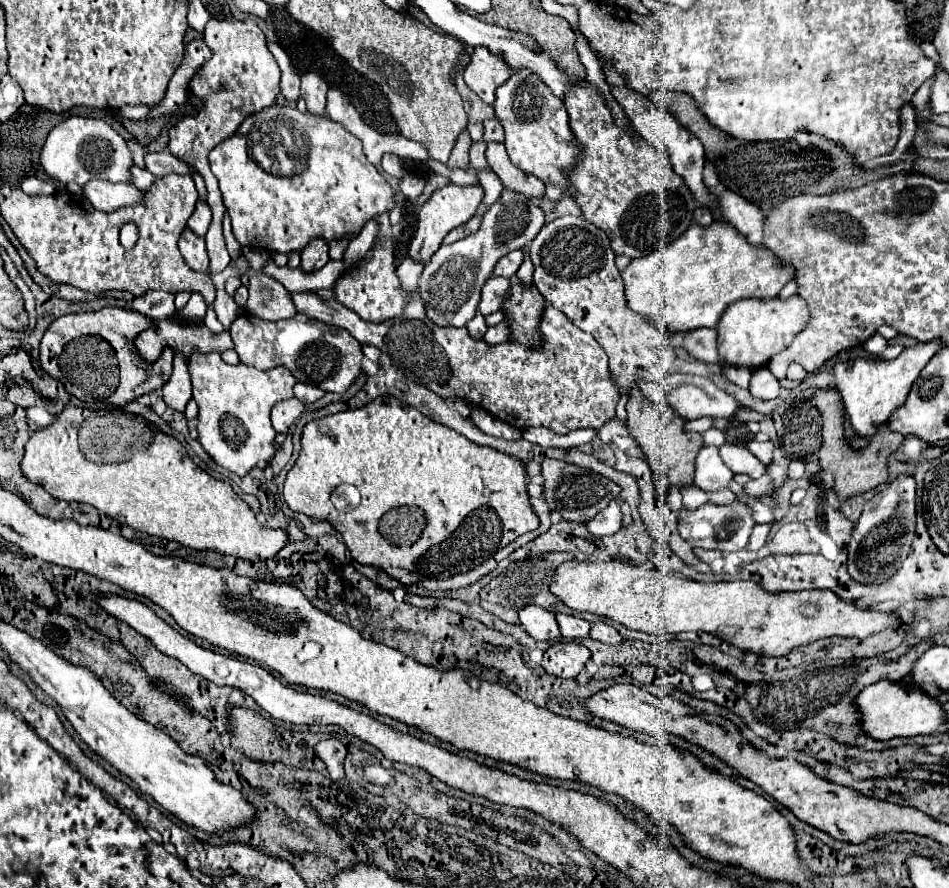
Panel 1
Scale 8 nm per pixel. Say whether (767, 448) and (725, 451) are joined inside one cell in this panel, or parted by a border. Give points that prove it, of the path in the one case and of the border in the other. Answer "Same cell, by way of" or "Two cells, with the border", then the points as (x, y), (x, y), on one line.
Two cells, with the border (746, 447), (749, 450), (749, 452), (753, 454), (753, 456), (756, 456), (759, 459), (759, 461), (762, 464), (765, 464), (765, 467), (767, 467)

